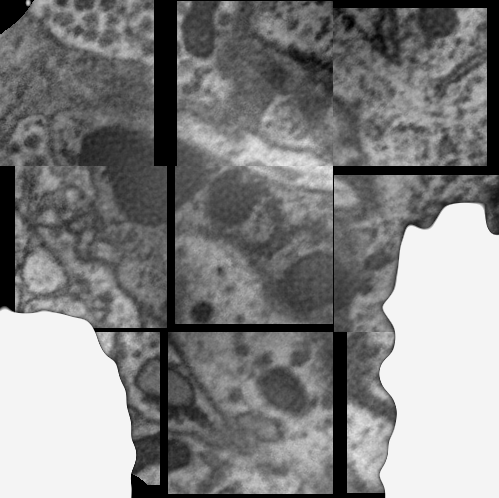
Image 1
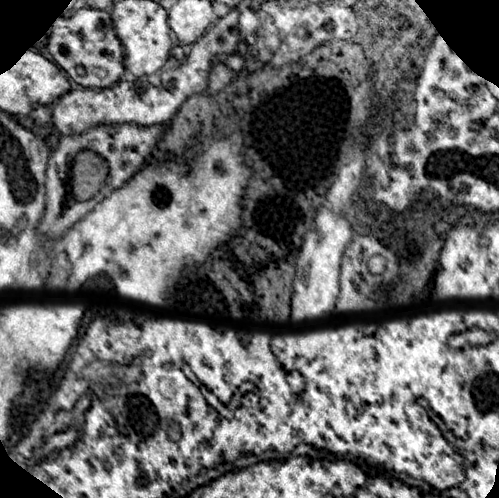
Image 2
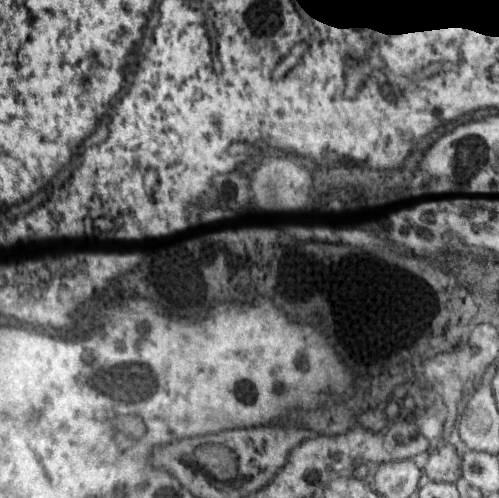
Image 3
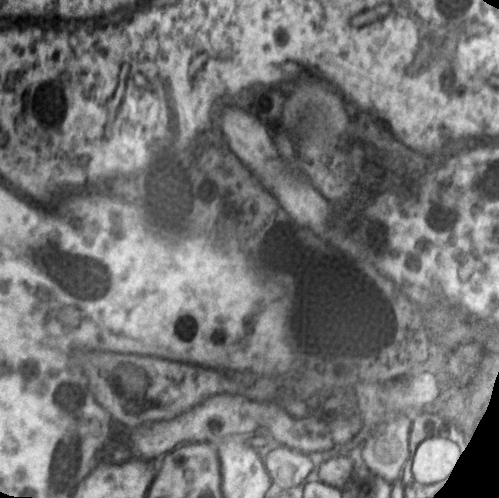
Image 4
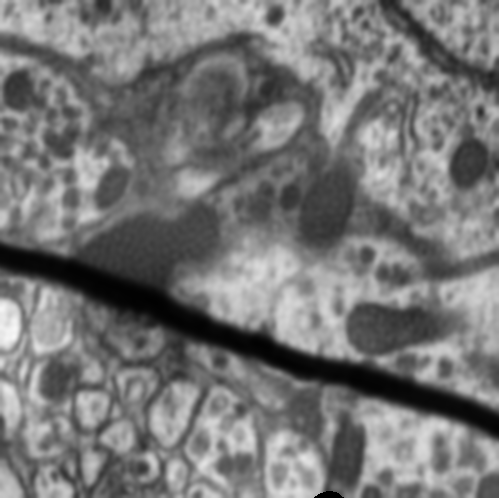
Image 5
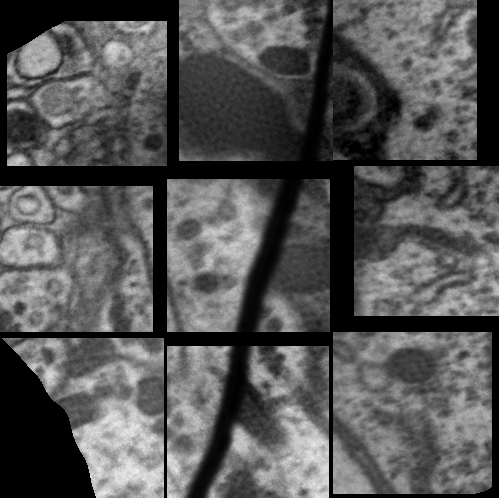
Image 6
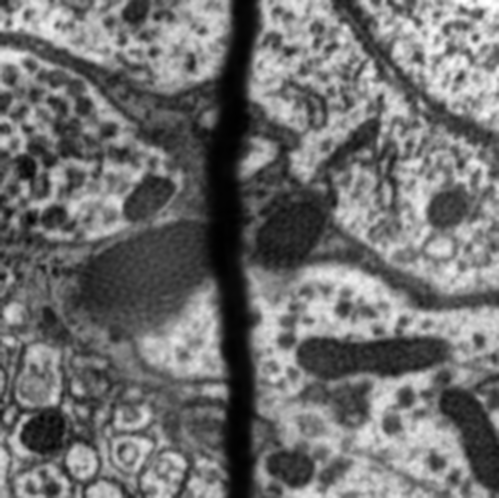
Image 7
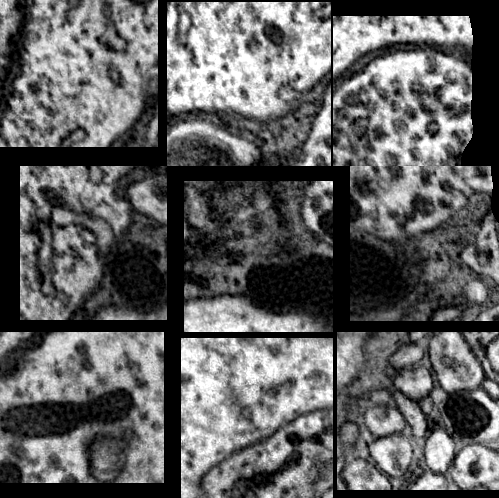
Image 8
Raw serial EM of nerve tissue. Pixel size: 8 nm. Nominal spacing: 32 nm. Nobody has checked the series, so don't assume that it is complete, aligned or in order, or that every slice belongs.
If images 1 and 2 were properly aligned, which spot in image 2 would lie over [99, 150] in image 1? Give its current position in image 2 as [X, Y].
[325, 95]

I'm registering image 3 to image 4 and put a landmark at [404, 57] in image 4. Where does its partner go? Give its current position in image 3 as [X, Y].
[336, 83]

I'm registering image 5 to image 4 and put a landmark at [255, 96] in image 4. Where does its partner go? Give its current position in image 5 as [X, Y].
[279, 83]

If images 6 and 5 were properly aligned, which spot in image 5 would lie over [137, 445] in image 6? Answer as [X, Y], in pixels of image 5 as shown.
[403, 414]

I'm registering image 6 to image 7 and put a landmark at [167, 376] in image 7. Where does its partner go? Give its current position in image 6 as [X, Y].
[122, 201]

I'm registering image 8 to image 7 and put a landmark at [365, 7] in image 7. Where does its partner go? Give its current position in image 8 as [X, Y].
[0, 69]

